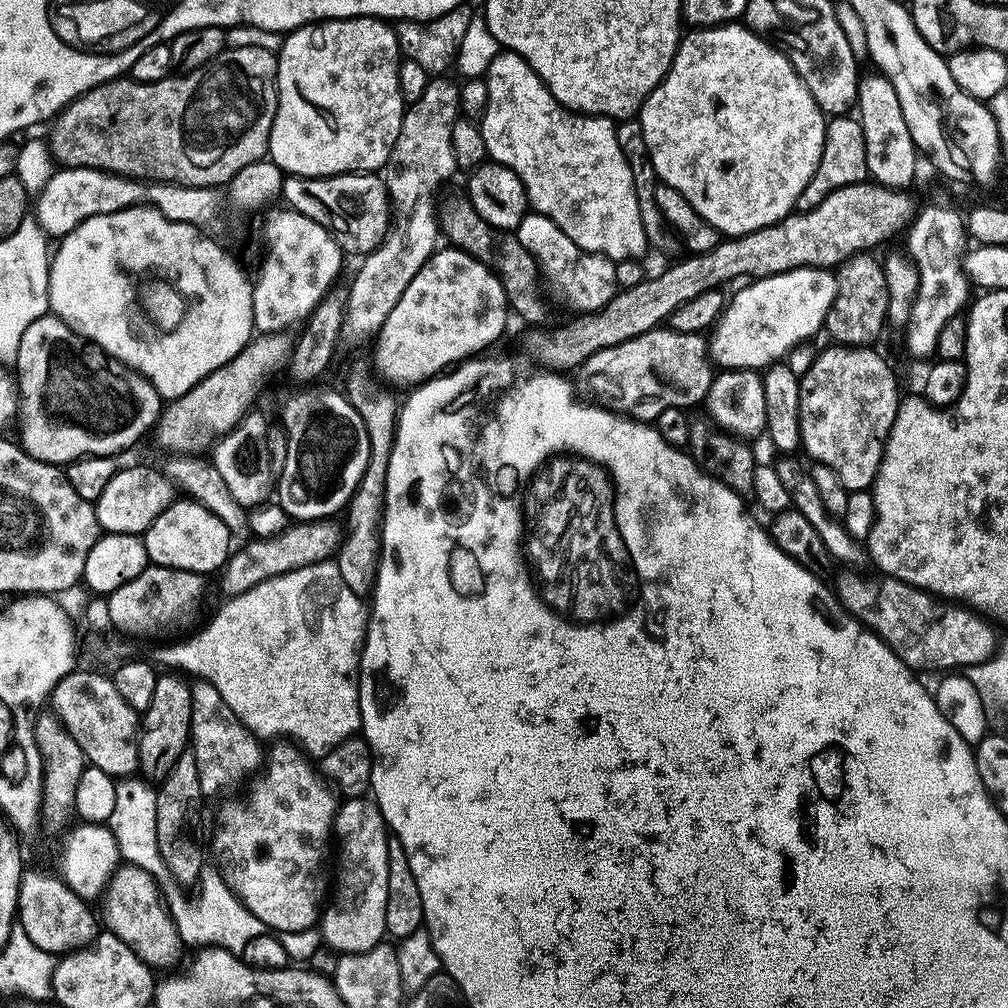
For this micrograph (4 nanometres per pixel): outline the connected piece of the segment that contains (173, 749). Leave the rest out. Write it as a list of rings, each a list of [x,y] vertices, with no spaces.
[[[178,674],[157,675],[150,706],[142,713],[138,733],[138,768],[149,781],[159,782],[189,747],[192,734],[192,690]]]

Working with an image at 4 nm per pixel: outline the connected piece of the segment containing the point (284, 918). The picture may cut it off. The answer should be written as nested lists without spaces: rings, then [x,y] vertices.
[[[276,742],[273,743],[276,745],[269,752],[267,749],[266,759],[262,764],[264,773],[253,782],[252,789],[248,792],[248,797],[245,800],[232,800],[229,804],[221,806],[220,813],[216,816],[216,833],[212,836],[212,848],[210,844],[211,855],[212,852],[216,855],[217,865],[215,864],[215,867],[218,869],[221,878],[228,883],[230,891],[243,902],[246,910],[250,910],[250,914],[254,914],[254,918],[258,918],[263,922],[265,929],[271,930],[276,934],[282,932],[301,932],[307,928],[315,928],[321,919],[322,909],[326,904],[326,901],[324,901],[324,891],[327,888],[329,891],[330,876],[329,873],[327,876],[326,873],[320,872],[320,867],[328,860],[328,843],[331,845],[334,840],[334,821],[338,807],[338,799],[336,800],[337,793],[330,787],[329,781],[317,771],[313,761],[295,743],[292,743],[293,745],[284,743],[292,742]]]

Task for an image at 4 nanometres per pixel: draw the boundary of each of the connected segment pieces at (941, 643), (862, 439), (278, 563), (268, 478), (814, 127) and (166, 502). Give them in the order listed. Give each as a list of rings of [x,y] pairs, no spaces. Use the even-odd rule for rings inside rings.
[[[844,572],[834,583],[836,599],[848,613],[894,650],[906,666],[917,673],[966,670],[971,664],[988,660],[998,647],[997,629],[971,608],[937,598],[893,576],[871,580],[860,572]]]
[[[831,346],[825,352],[820,352],[816,356],[816,361],[809,366],[805,372],[799,377],[800,382],[800,443],[803,450],[808,451],[808,456],[812,462],[816,464],[825,464],[830,466],[830,470],[834,470],[834,474],[838,474],[838,478],[842,482],[842,486],[849,492],[862,492],[871,489],[872,483],[876,480],[878,474],[878,466],[882,462],[882,454],[884,447],[888,441],[890,434],[890,426],[894,426],[894,418],[898,414],[898,406],[902,399],[902,391],[896,385],[896,376],[892,373],[892,368],[879,356],[872,346]]]
[[[339,519],[305,520],[293,523],[287,531],[274,538],[252,538],[245,548],[237,547],[228,557],[222,569],[225,597],[237,596],[250,590],[258,582],[266,582],[290,570],[302,570],[302,566],[314,566],[323,560],[332,560],[344,543],[345,529],[340,528]]]
[[[257,410],[249,411],[248,415],[236,425],[232,431],[219,437],[210,452],[212,465],[222,474],[222,482],[226,482],[226,490],[234,494],[234,502],[243,508],[253,509],[267,501],[274,492],[274,475],[267,452],[267,434],[269,421]]]
[[[740,22],[696,28],[689,36],[687,33],[676,48],[676,56],[672,59],[672,65],[665,74],[664,81],[646,97],[643,106],[640,107],[638,119],[642,126],[646,150],[650,154],[650,162],[654,166],[659,183],[674,186],[674,190],[678,190],[678,194],[682,194],[682,198],[686,198],[686,202],[690,202],[690,206],[694,206],[694,210],[698,210],[698,214],[702,214],[702,218],[706,218],[706,222],[718,229],[724,238],[745,236],[754,230],[762,230],[762,226],[777,224],[778,221],[791,216],[798,202],[798,194],[806,190],[806,182],[814,178],[818,162],[822,158],[826,123],[824,113],[814,102],[810,90],[806,90],[802,78],[789,60],[773,44],[769,44]]]
[[[121,467],[110,478],[106,490],[97,500],[96,517],[101,529],[105,533],[117,532],[118,534],[130,534],[140,536],[177,499],[178,488],[163,471],[156,468],[124,468]]]

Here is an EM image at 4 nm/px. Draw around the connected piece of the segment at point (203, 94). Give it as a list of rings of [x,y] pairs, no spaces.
[[[242,46],[241,48],[225,47],[211,60],[198,70],[187,74],[173,74],[158,82],[138,82],[131,78],[117,78],[99,84],[82,93],[77,100],[71,100],[61,111],[59,116],[51,121],[52,133],[46,136],[48,151],[57,165],[65,168],[97,168],[100,172],[112,172],[115,176],[131,176],[133,180],[145,182],[159,182],[161,184],[181,184],[187,188],[219,189],[232,183],[238,170],[246,170],[254,162],[265,159],[268,155],[268,139],[270,126],[274,122],[276,113],[276,75],[278,66],[277,53],[270,50],[258,50],[258,46]]]

